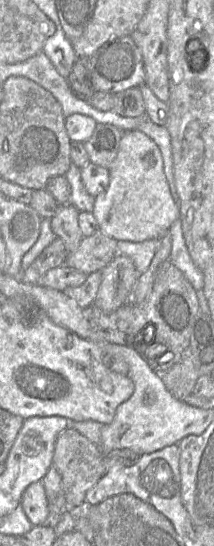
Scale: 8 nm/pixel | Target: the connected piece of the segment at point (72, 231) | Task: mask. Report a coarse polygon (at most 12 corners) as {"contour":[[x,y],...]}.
{"contour":[[60,205],[51,228],[63,240],[68,254],[75,252],[83,235],[79,211]]}

